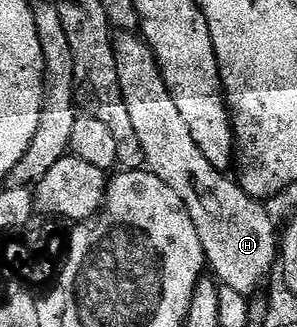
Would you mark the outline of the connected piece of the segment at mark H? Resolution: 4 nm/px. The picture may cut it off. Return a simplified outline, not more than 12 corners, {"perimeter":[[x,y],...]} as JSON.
{"perimeter":[[143,35],[112,45],[147,171],[211,275],[251,297],[278,264],[261,201],[202,158]]}

